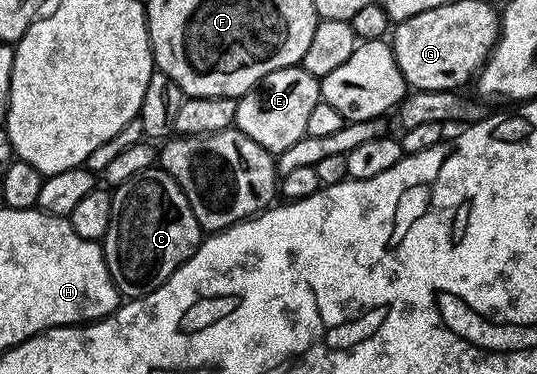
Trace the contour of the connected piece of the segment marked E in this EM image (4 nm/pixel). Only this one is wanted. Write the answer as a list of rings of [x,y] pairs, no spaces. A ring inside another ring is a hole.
[[[291,65],[266,75],[249,93],[237,100],[234,125],[241,133],[254,139],[254,143],[273,155],[279,155],[306,136],[310,111],[314,111],[321,99],[320,81],[300,65]]]

